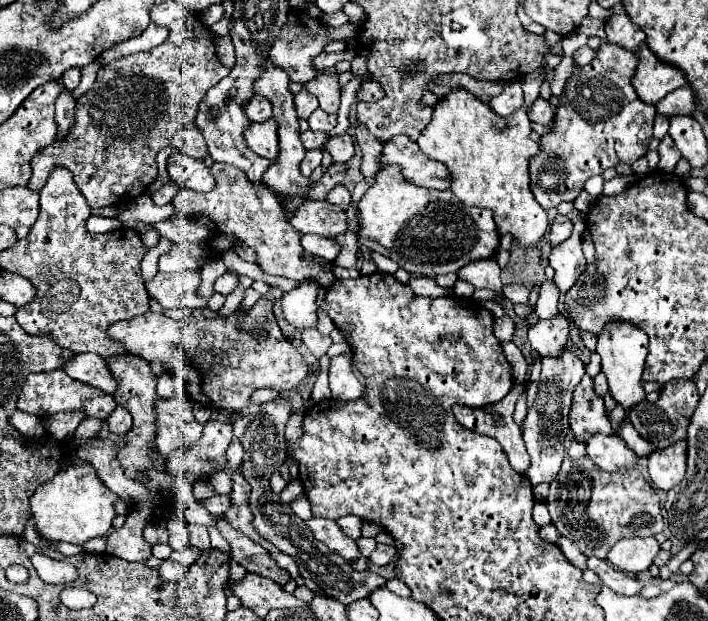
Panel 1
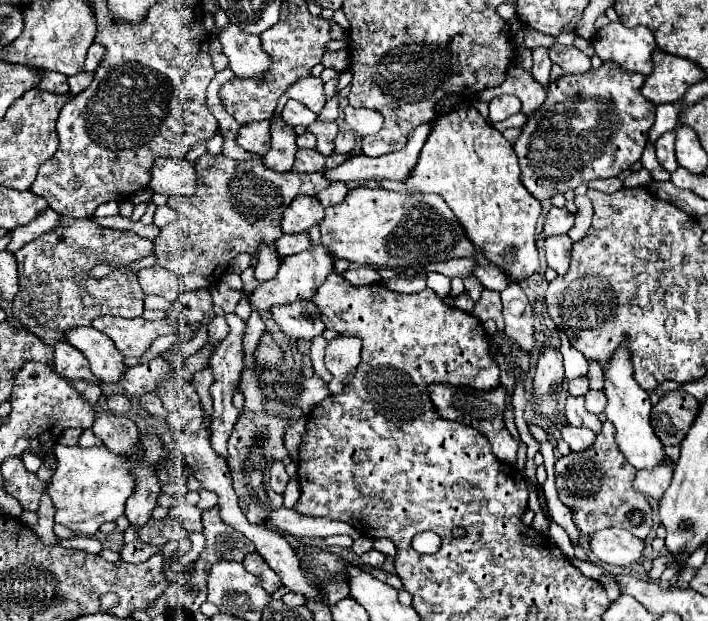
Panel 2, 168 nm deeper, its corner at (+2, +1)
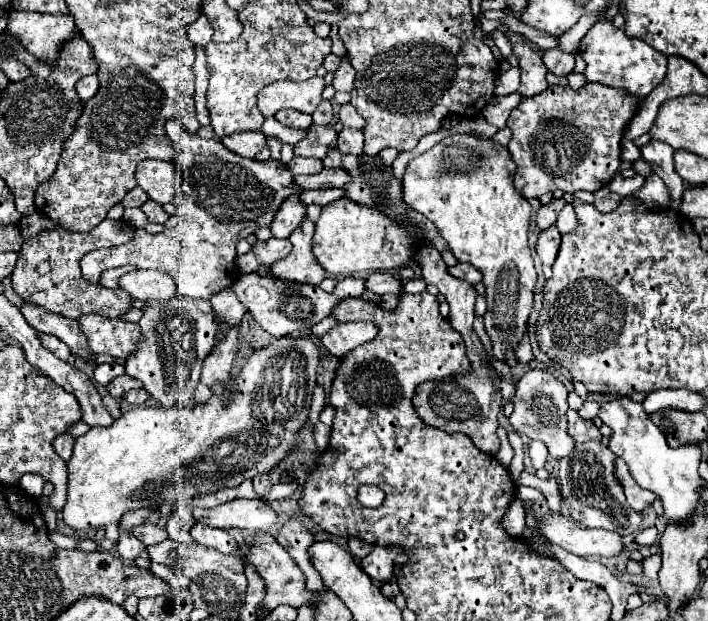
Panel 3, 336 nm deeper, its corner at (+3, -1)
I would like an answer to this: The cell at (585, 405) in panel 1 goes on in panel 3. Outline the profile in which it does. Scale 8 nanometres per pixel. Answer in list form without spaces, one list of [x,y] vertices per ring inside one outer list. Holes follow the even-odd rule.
[[[568,410],[568,434],[576,440],[576,444],[602,438],[600,430],[592,424],[592,420],[582,420],[576,410]]]

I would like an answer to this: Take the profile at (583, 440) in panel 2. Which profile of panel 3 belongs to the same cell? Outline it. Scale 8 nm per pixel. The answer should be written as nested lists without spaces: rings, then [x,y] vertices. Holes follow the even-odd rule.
[[[528,370],[516,382],[516,396],[514,396],[514,414],[508,418],[510,426],[518,432],[528,436],[530,440],[540,440],[546,444],[552,458],[564,458],[576,444],[566,432],[566,410],[568,410],[568,390],[566,386],[554,378],[548,370]]]

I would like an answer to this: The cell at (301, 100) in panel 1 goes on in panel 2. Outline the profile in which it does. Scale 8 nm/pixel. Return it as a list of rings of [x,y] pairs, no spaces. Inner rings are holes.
[[[289,100],[285,104],[281,116],[283,116],[285,124],[289,124],[289,126],[299,126],[299,124],[309,126],[309,124],[313,124],[317,120],[317,116],[305,104],[299,104],[297,100]]]

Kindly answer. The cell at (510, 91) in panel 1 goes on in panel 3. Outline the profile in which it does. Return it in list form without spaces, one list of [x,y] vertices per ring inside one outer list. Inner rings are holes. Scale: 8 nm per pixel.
[[[518,92],[508,94],[508,96],[502,96],[502,98],[492,98],[492,100],[484,106],[482,116],[488,120],[488,124],[492,124],[492,126],[496,126],[496,128],[504,128],[510,112],[518,106],[520,100],[522,100],[522,96],[520,96]]]

